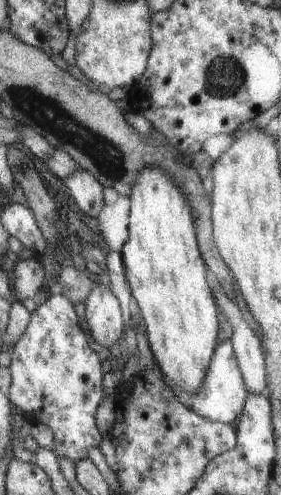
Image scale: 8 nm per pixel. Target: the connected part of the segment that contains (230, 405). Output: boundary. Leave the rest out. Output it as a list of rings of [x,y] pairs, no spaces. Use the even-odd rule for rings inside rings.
[[[231,341],[218,344],[208,368],[204,385],[197,393],[190,393],[190,406],[188,407],[200,417],[223,424],[232,423],[236,418],[241,417],[244,402],[247,402],[246,396],[248,396],[248,392],[246,392],[247,384],[244,384],[245,380],[242,380],[243,375],[239,364],[236,364],[237,356],[234,356],[235,351],[232,350],[232,344]]]

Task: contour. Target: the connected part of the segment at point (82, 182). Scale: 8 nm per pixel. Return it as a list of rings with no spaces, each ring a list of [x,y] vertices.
[[[79,169],[64,182],[68,192],[88,216],[101,216],[108,205],[105,204],[105,187],[96,174],[87,169]]]

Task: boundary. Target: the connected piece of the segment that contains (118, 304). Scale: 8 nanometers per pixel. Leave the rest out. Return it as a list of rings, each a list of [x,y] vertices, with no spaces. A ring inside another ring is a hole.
[[[94,278],[96,282],[92,295],[87,301],[87,318],[92,330],[93,338],[97,340],[106,349],[112,346],[114,342],[122,338],[126,325],[129,322],[129,317],[123,308],[123,303],[118,297],[118,294],[113,290],[113,286],[106,286],[106,284],[100,284]]]

